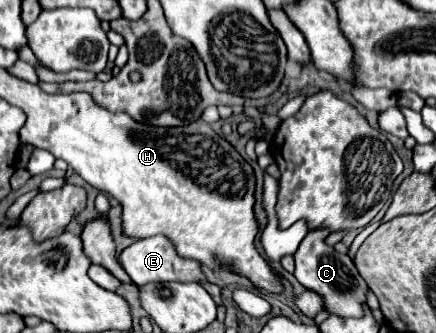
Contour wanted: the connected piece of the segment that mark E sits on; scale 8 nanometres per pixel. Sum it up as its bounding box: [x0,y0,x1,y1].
[121,234,207,286]

